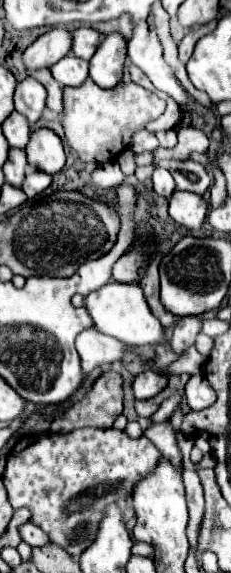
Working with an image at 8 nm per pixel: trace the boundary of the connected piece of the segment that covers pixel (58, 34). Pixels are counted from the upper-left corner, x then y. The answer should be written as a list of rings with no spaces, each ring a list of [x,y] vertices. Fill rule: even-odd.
[[[56,27],[40,35],[22,55],[26,69],[52,67],[56,61],[66,57],[72,49],[72,33]]]

